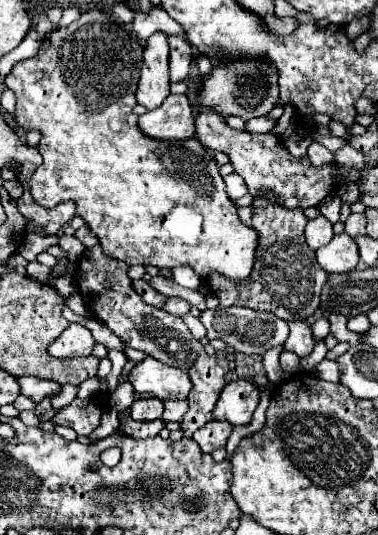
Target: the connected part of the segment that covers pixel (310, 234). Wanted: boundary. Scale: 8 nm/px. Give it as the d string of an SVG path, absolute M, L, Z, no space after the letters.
M320 215L320 217L308 221L308 225L306 225L306 241L308 241L308 245L312 247L312 250L316 251L316 249L320 249L332 237L334 237L332 223L326 217Z

